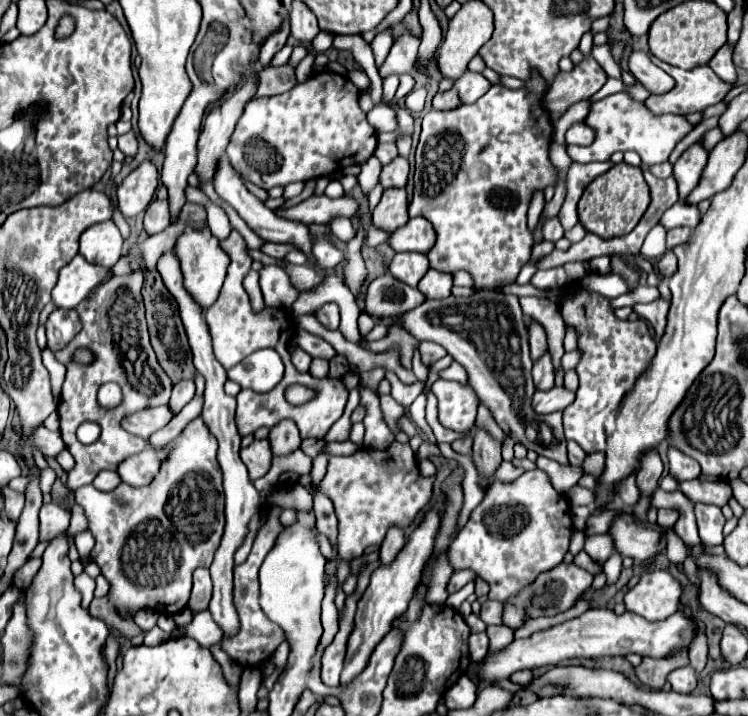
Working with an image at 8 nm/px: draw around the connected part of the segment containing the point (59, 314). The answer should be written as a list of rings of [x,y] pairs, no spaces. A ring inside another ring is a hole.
[[[54,309],[46,321],[46,337],[48,337],[48,349],[58,351],[66,347],[82,329],[80,317],[76,311],[68,309]]]

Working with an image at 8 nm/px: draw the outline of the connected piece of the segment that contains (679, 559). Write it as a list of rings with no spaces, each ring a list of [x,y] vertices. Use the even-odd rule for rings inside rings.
[[[664,527],[662,531],[665,534],[667,545],[665,554],[674,565],[683,563],[688,556],[688,550],[684,542],[677,536],[673,528]]]

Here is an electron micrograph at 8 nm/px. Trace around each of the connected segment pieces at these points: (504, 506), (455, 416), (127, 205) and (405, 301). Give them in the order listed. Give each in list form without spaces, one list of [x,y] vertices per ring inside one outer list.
[[[526,471],[512,483],[492,481],[482,503],[472,511],[470,521],[450,547],[454,569],[472,569],[490,585],[490,599],[506,601],[524,585],[532,583],[538,573],[562,563],[570,535],[572,517],[566,497],[554,491],[544,471]]]
[[[438,379],[432,383],[432,391],[438,399],[438,421],[442,427],[456,433],[464,433],[474,427],[478,411],[478,395],[466,383]]]
[[[144,159],[120,185],[118,207],[124,217],[136,217],[142,213],[154,197],[158,185],[158,171],[150,159]]]
[[[386,273],[370,283],[366,295],[366,313],[374,315],[376,319],[392,317],[418,307],[422,301],[424,295],[416,287],[408,287]]]

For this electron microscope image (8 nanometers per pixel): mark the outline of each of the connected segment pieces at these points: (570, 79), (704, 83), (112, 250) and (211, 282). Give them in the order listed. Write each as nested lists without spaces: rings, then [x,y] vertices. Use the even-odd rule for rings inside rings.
[[[584,57],[572,71],[556,73],[550,89],[546,91],[546,107],[550,113],[564,115],[570,105],[590,99],[602,89],[608,75],[592,57]]]
[[[653,55],[650,56],[650,59],[655,65],[660,67],[660,69],[664,69],[670,77],[676,79],[676,87],[674,87],[672,91],[668,91],[668,93],[664,93],[664,95],[650,95],[650,97],[644,101],[644,105],[646,105],[648,109],[652,109],[654,115],[666,115],[666,113],[674,113],[674,115],[700,113],[700,111],[704,111],[706,107],[720,103],[720,101],[724,99],[724,95],[732,89],[732,85],[720,81],[708,65],[696,67],[696,69],[692,69],[692,71],[686,71],[686,69],[672,67],[672,65],[660,61]]]
[[[110,219],[88,227],[80,237],[80,253],[88,263],[114,267],[122,255],[122,235],[116,223]]]
[[[188,227],[184,231],[184,235],[176,241],[174,253],[180,261],[180,269],[182,269],[182,277],[184,277],[184,289],[206,311],[218,299],[220,287],[222,287],[224,277],[226,277],[228,255],[220,249],[220,241],[210,233],[208,227],[202,231],[194,231],[192,227]]]

